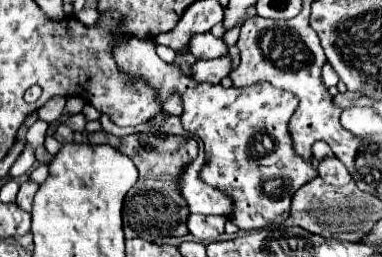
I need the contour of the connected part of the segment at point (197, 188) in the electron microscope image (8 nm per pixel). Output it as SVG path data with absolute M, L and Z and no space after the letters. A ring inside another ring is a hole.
M200 147L200 155L196 161L192 161L180 175L178 183L182 187L182 197L188 201L190 213L200 213L200 215L222 215L230 217L232 215L232 199L222 193L220 189L206 185L200 179L200 171L204 167L204 149Z

